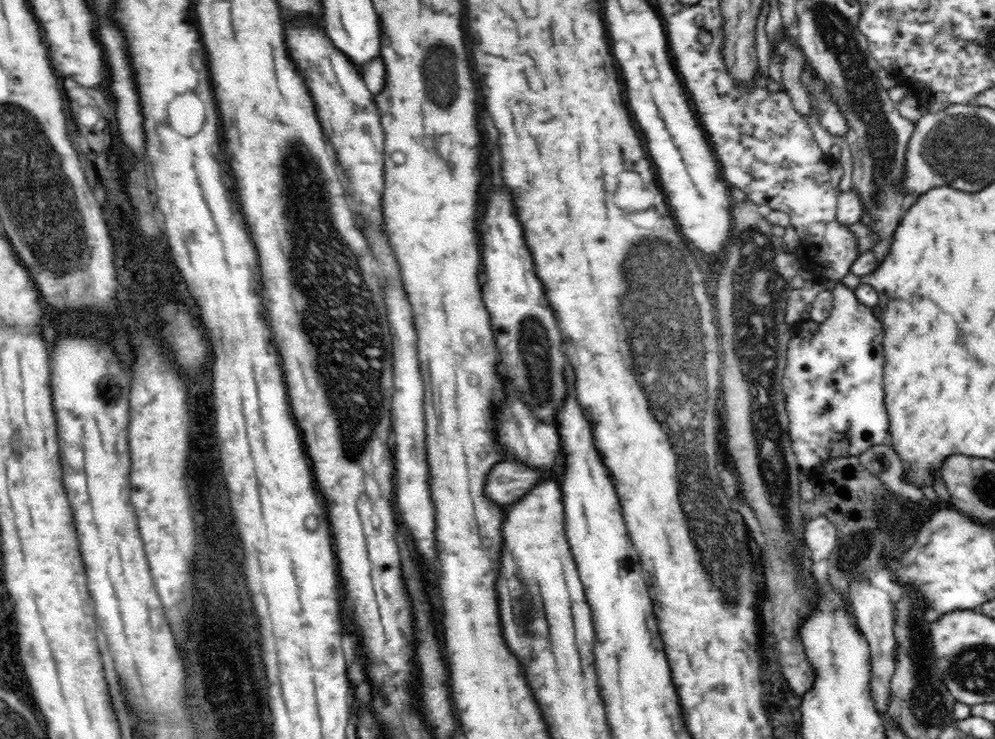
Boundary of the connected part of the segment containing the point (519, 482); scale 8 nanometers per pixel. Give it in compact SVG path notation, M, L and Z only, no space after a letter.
M514 460L504 461L489 472L485 493L496 504L509 505L516 496L524 496L524 492L532 488L532 480L536 480L532 468L524 468L524 463L516 464Z

